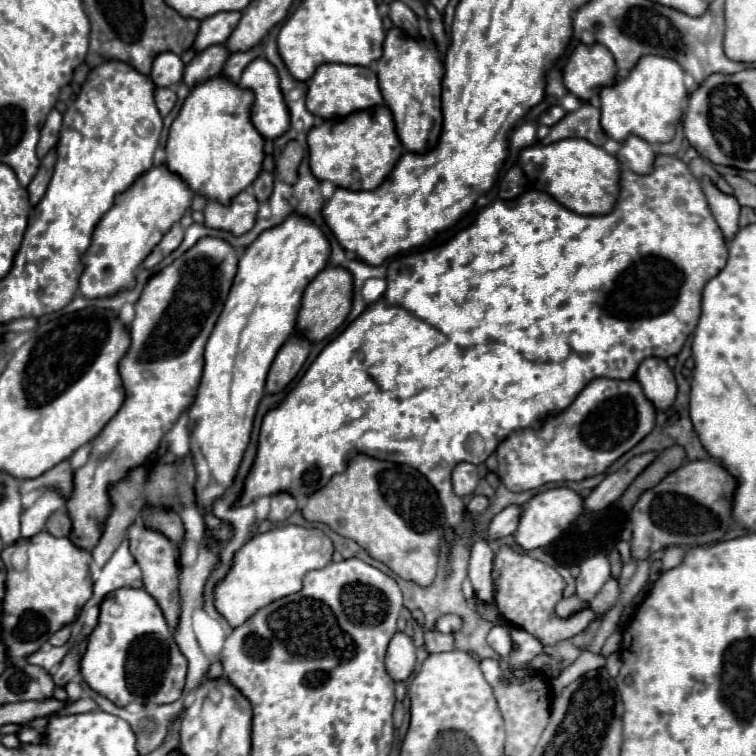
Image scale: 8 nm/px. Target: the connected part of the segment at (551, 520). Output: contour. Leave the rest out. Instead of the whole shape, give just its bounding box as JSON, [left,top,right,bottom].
[516,487,584,549]

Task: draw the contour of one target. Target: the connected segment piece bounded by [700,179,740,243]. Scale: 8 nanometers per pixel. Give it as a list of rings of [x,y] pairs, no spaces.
[[[702,179],[700,185],[702,185],[704,193],[706,193],[706,199],[708,199],[708,205],[710,205],[710,209],[712,209],[712,215],[714,215],[714,219],[718,221],[726,243],[730,243],[732,237],[738,233],[740,205],[738,205],[736,197],[724,195],[724,193],[718,191],[708,179]]]

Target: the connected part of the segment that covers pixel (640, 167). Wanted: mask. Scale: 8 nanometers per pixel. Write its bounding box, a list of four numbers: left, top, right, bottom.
[616,135,656,175]

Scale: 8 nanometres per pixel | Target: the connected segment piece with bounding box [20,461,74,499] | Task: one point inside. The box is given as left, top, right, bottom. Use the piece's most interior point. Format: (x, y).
(60, 478)

